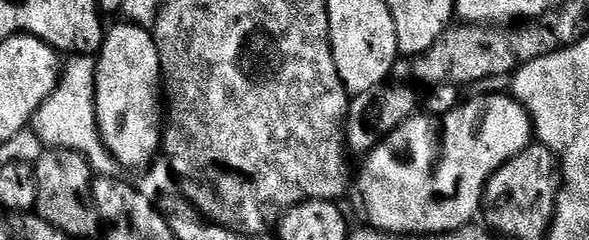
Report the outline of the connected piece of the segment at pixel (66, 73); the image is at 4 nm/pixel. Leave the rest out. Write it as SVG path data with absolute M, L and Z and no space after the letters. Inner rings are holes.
M73 55L67 59L61 71L60 83L43 102L42 108L32 118L32 131L43 145L55 149L77 151L91 164L97 177L115 177L120 170L119 162L101 140L96 116L97 59L93 55Z

